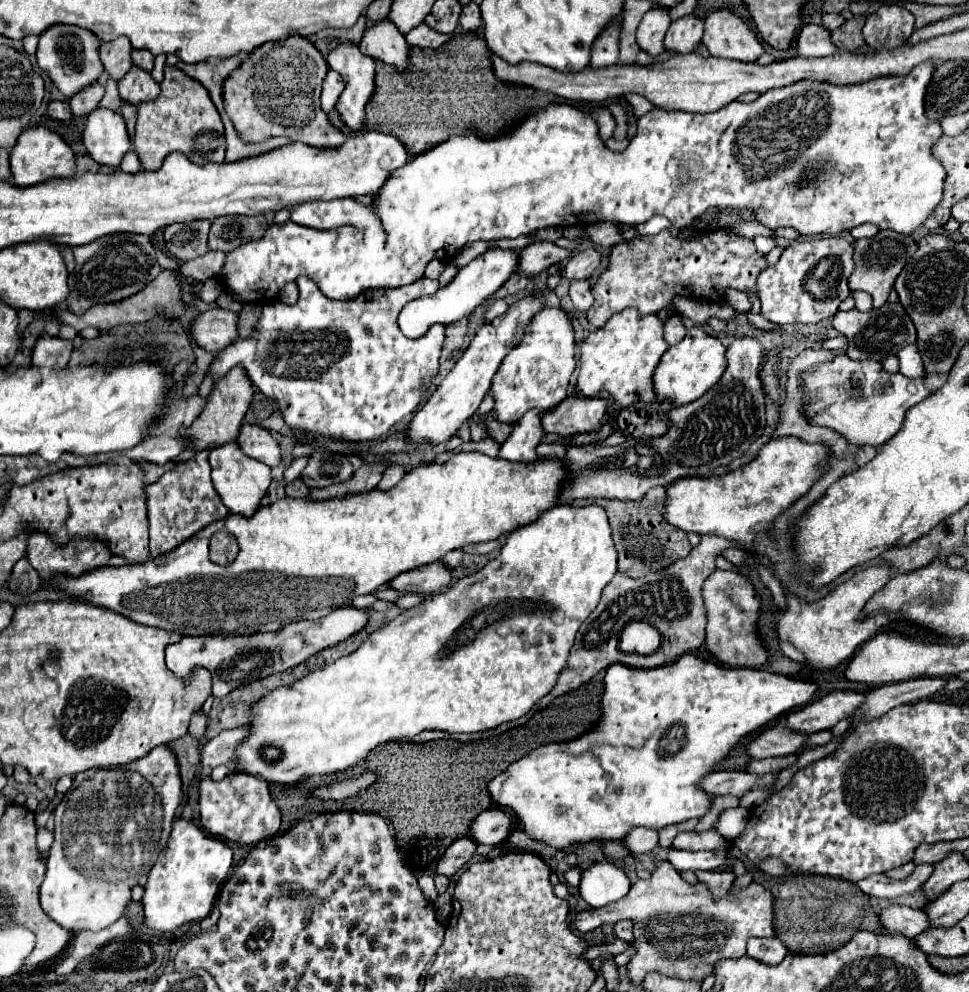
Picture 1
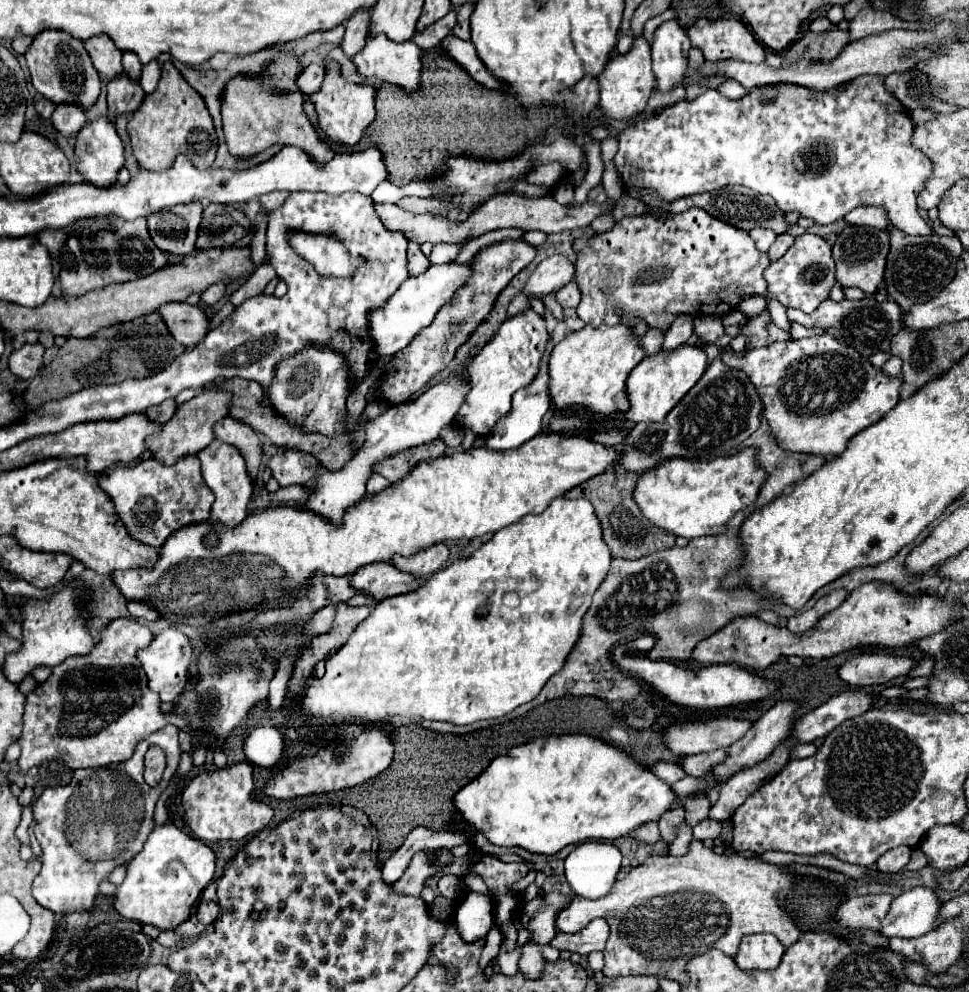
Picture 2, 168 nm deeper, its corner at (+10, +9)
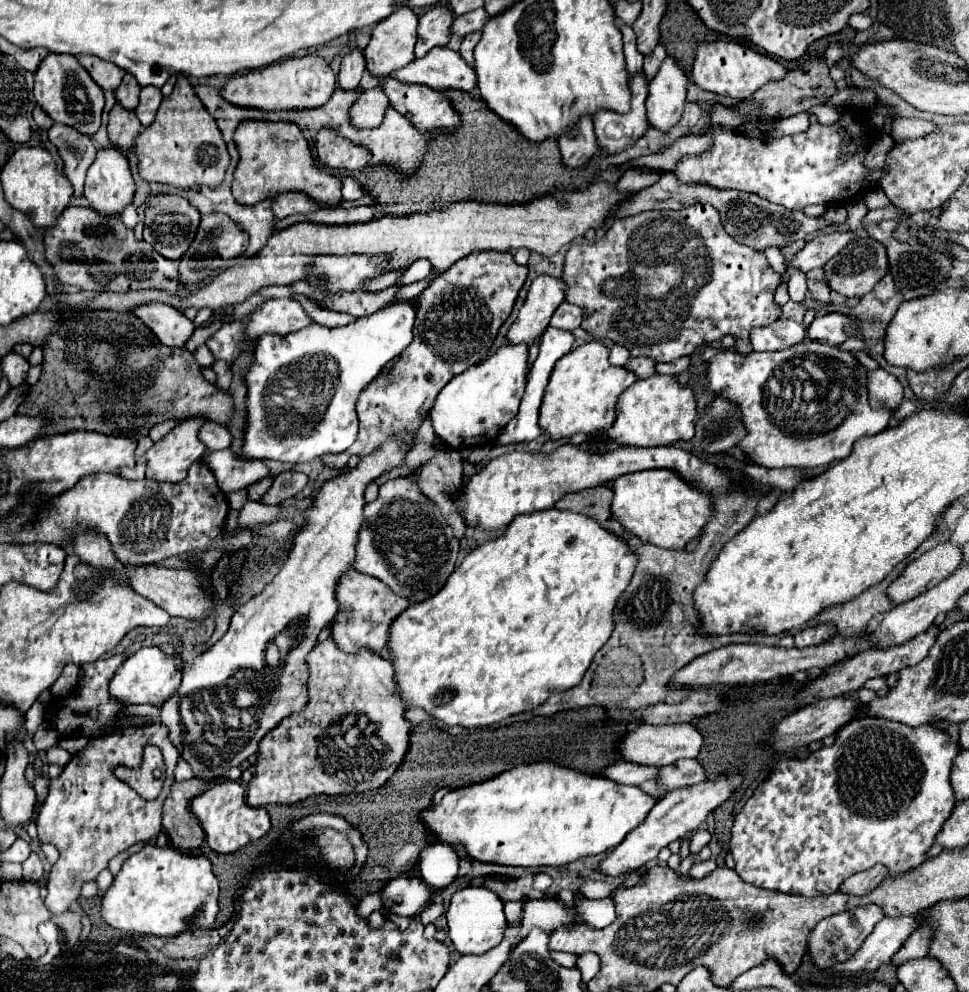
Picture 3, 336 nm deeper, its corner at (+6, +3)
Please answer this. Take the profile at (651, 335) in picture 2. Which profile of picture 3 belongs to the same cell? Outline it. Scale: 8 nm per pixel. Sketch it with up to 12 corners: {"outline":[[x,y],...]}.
{"outline":[[634,357],[626,369],[638,377],[656,373],[656,361],[652,357]]}

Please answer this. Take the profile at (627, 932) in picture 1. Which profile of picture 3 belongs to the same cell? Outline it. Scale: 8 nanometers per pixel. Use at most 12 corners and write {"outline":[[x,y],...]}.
{"outline":[[552,951],[552,959],[564,967],[576,967],[578,955]]}

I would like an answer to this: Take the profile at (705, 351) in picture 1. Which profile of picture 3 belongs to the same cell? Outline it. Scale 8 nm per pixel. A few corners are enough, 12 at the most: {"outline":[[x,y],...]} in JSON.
{"outline":[[674,375],[618,397],[608,437],[656,447],[694,437],[696,393]]}

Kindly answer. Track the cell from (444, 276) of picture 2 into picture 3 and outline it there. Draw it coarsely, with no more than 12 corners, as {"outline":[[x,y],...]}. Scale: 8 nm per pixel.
{"outline":[[416,299],[262,335],[242,459],[348,449]]}

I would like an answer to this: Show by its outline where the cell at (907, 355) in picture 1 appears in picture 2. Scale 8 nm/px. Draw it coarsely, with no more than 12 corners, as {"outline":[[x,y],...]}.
{"outline":[[892,355],[882,371],[890,377],[900,377],[900,359]]}

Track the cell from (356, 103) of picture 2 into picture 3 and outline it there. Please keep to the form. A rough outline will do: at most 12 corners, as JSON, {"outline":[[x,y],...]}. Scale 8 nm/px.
{"outline":[[320,129],[316,153],[328,167],[356,171],[370,151],[334,129]]}

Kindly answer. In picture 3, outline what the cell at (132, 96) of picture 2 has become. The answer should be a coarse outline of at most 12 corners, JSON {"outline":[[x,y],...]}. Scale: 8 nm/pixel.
{"outline":[[114,105],[108,117],[110,143],[128,151],[142,131],[134,109]]}

